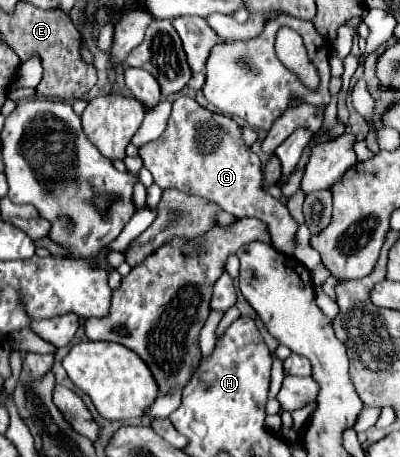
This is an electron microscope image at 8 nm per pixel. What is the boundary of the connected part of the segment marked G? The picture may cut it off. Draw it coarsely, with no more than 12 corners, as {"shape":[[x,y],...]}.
{"shape":[[180,96],[140,158],[162,190],[266,220],[294,252],[298,224],[260,188],[232,118]]}

